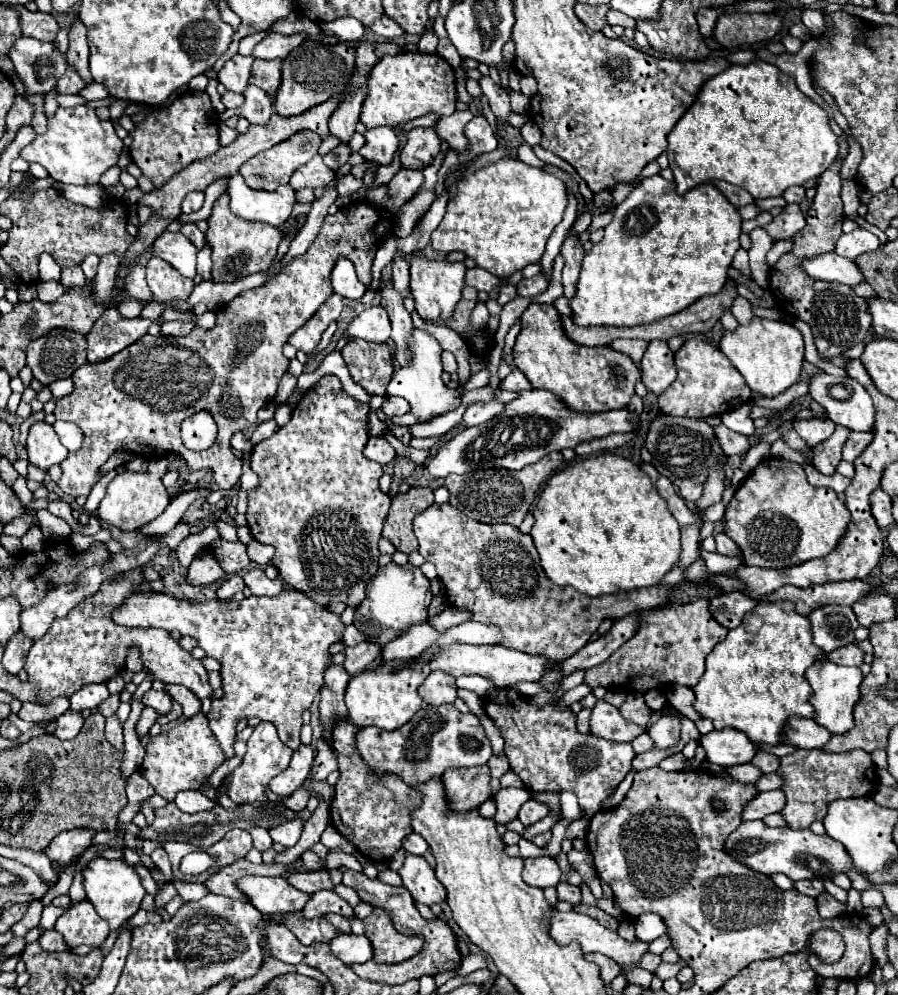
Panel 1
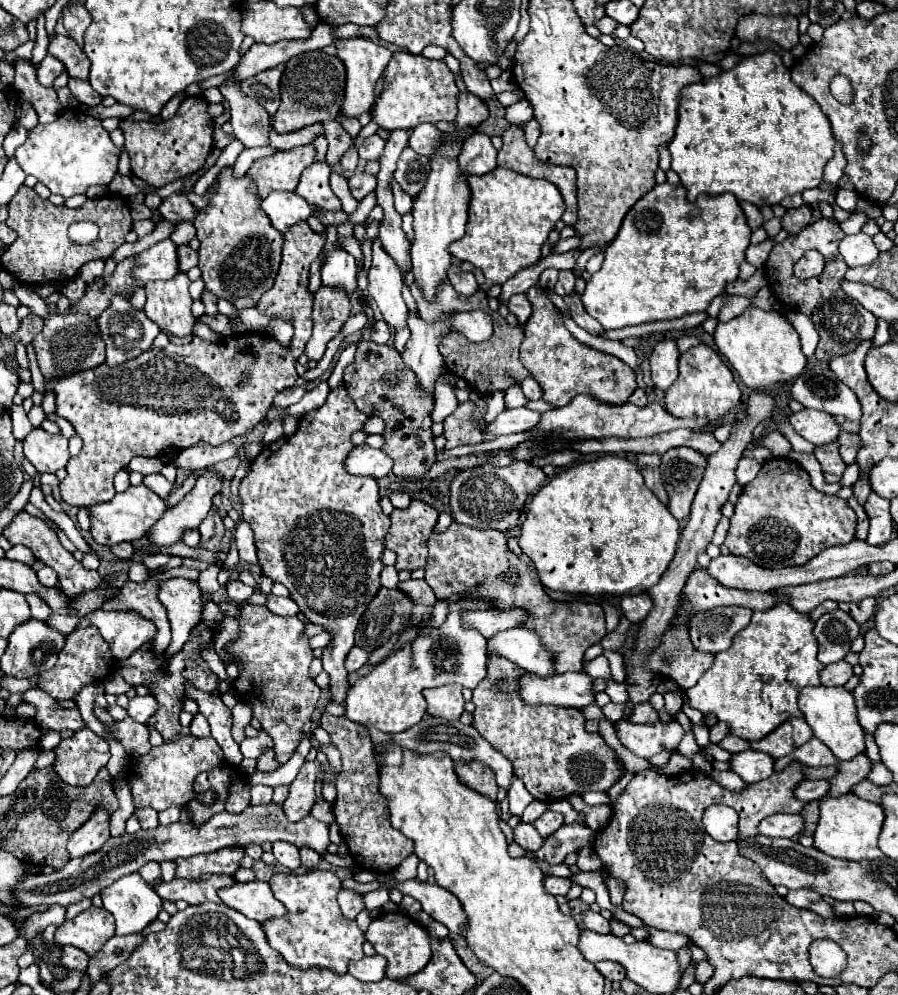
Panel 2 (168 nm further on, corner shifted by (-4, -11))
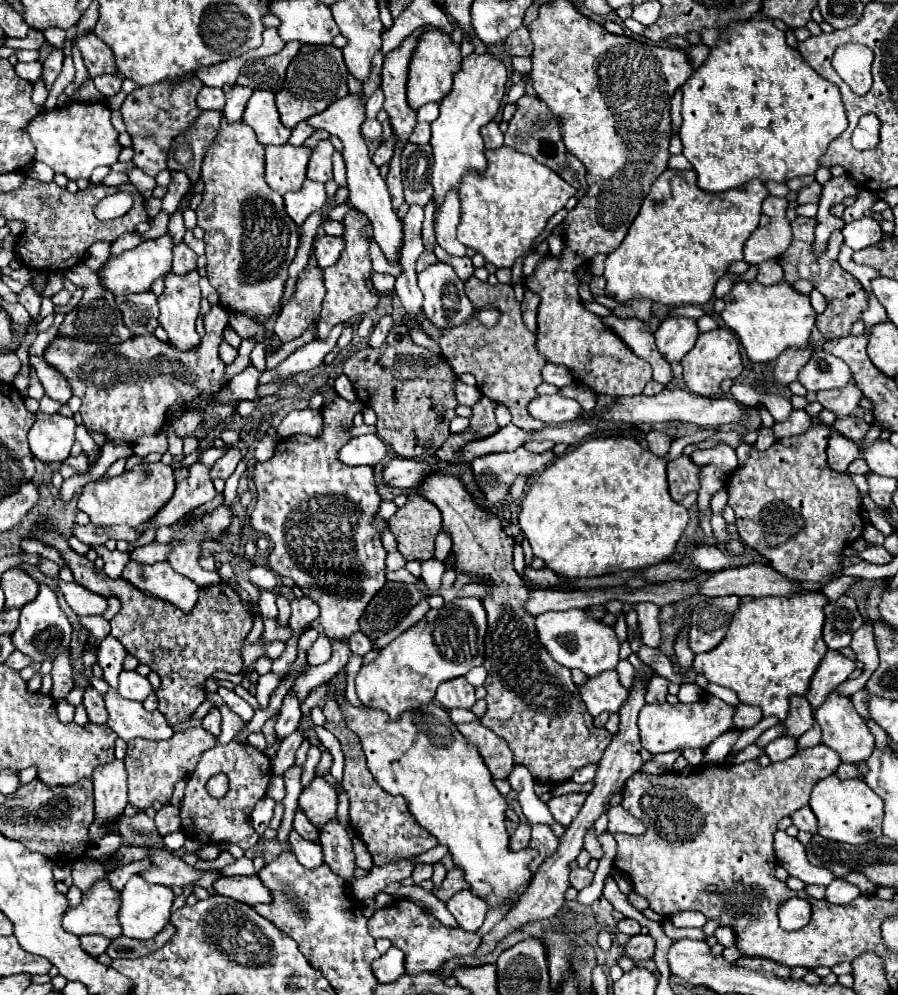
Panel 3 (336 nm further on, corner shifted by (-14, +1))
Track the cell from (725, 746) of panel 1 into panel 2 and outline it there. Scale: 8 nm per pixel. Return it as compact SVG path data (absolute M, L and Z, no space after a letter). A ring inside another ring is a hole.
M744 750L732 756L730 766L744 782L750 784L766 780L774 772L774 758L758 750Z

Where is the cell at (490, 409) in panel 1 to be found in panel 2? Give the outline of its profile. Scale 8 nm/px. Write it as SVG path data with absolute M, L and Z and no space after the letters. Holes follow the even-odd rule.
M512 408L512 410L504 410L492 424L488 424L486 432L494 436L528 432L538 426L538 420L540 420L540 412L528 408Z

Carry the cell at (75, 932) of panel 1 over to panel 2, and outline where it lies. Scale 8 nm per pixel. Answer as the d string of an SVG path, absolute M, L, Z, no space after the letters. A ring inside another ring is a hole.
M94 908L80 912L72 920L58 926L54 940L60 946L76 946L88 956L94 956L114 936L114 918L106 908Z

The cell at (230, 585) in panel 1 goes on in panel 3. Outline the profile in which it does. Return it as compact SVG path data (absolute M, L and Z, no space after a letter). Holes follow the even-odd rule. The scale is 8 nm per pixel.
M254 566L250 572L248 572L248 578L250 582L260 588L260 590L272 590L278 580L276 580L276 574L270 570L270 568L264 568L264 566Z

